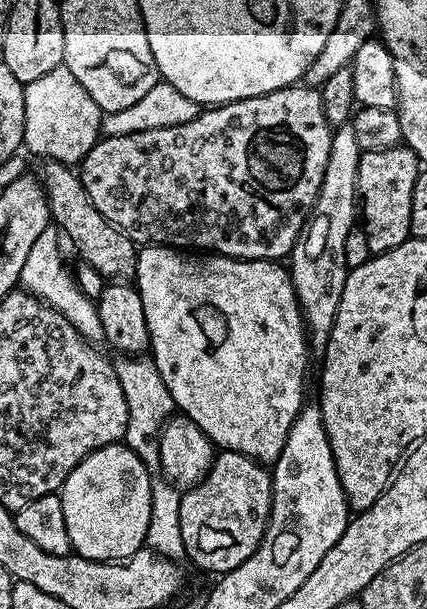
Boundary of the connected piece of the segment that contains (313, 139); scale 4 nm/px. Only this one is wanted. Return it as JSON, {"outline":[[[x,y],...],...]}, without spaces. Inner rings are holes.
{"outline":[[[294,86],[255,98],[243,98],[230,104],[206,107],[193,121],[183,122],[181,125],[167,126],[165,129],[140,130],[139,133],[122,136],[105,136],[98,139],[94,148],[82,158],[79,175],[87,190],[87,198],[91,198],[95,210],[99,210],[99,214],[103,214],[103,218],[107,218],[115,227],[122,228],[138,246],[163,244],[178,250],[204,250],[209,254],[230,256],[236,260],[281,262],[297,245],[299,234],[305,229],[305,222],[315,206],[317,195],[323,186],[327,158],[331,154],[333,133],[334,129],[329,127],[327,118],[323,114],[320,91],[313,86]]]}

